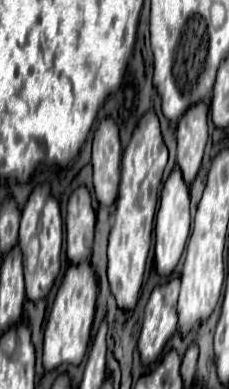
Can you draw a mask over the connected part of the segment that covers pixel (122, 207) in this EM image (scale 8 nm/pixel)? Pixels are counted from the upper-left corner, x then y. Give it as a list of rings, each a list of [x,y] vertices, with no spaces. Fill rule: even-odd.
[[[146,113],[138,123],[138,127],[134,129],[134,135],[122,155],[120,195],[116,201],[114,225],[108,243],[108,281],[112,287],[112,295],[122,311],[132,311],[140,299],[166,161],[168,161],[168,149],[160,135],[158,117],[154,113]]]

